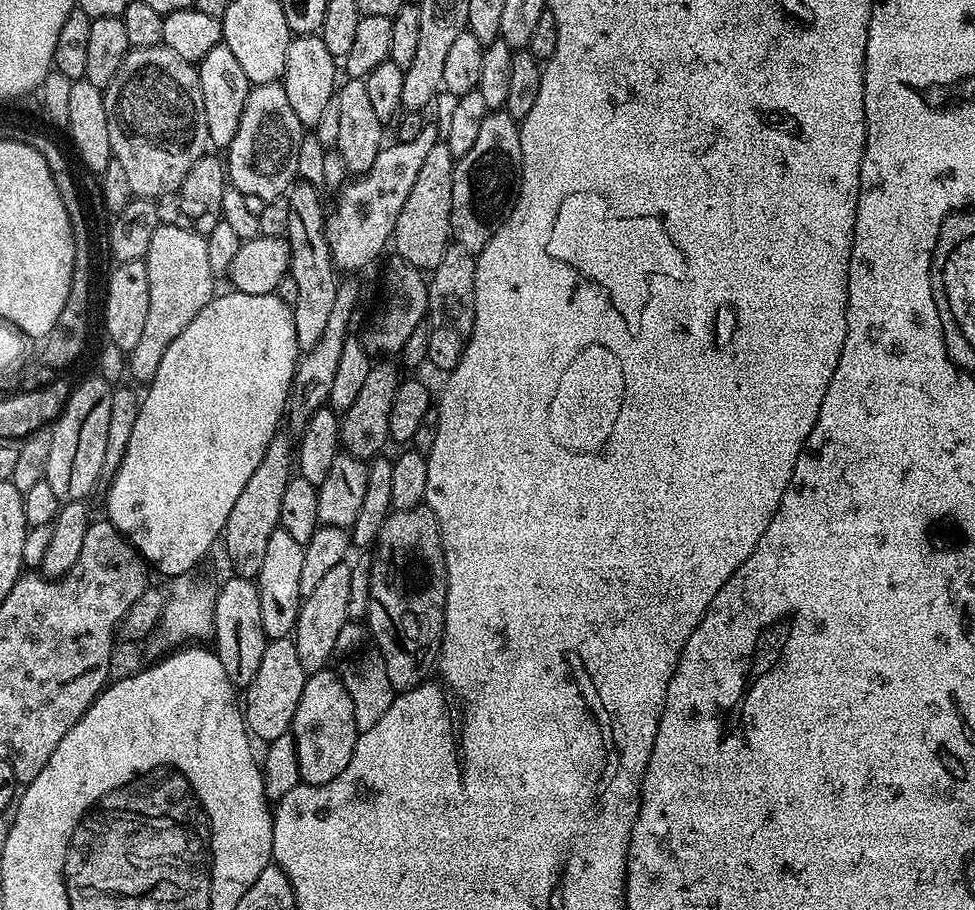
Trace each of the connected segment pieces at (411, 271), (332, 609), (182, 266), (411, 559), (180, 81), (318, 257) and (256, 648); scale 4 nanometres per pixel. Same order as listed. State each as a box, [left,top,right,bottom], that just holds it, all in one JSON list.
[[360,258,429,356],[294,562,352,674],[126,224,214,386],[366,503,448,693],[103,43,210,201],[286,182,338,353],[214,575,268,690]]

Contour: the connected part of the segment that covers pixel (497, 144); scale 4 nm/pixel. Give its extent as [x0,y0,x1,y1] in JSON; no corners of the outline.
[451,114,522,255]

